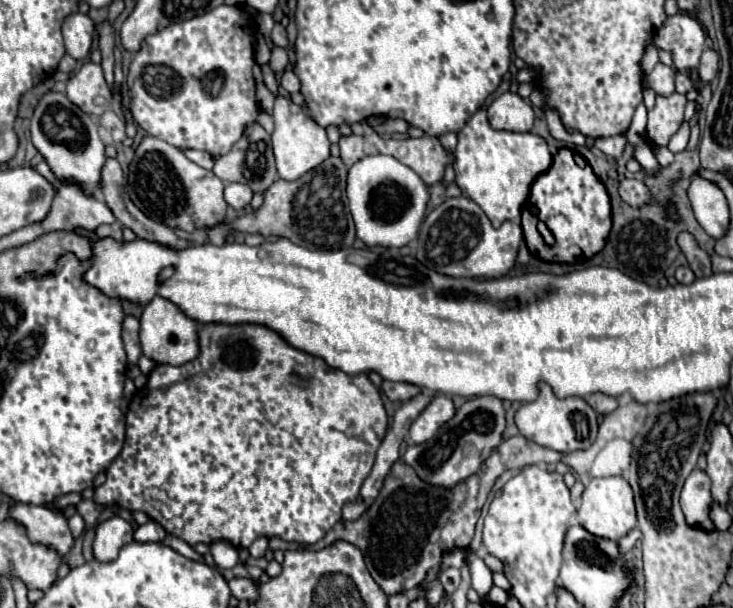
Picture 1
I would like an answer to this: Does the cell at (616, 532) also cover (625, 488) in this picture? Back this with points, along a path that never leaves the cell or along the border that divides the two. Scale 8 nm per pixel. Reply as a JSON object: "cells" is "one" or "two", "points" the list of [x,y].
{"cells":"one","points":[[617,531]]}

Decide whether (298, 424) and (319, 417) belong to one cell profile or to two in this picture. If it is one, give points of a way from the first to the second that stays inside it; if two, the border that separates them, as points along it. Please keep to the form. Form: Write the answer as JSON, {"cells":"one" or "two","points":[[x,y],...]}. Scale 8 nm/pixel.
{"cells":"one","points":[[309,417]]}

